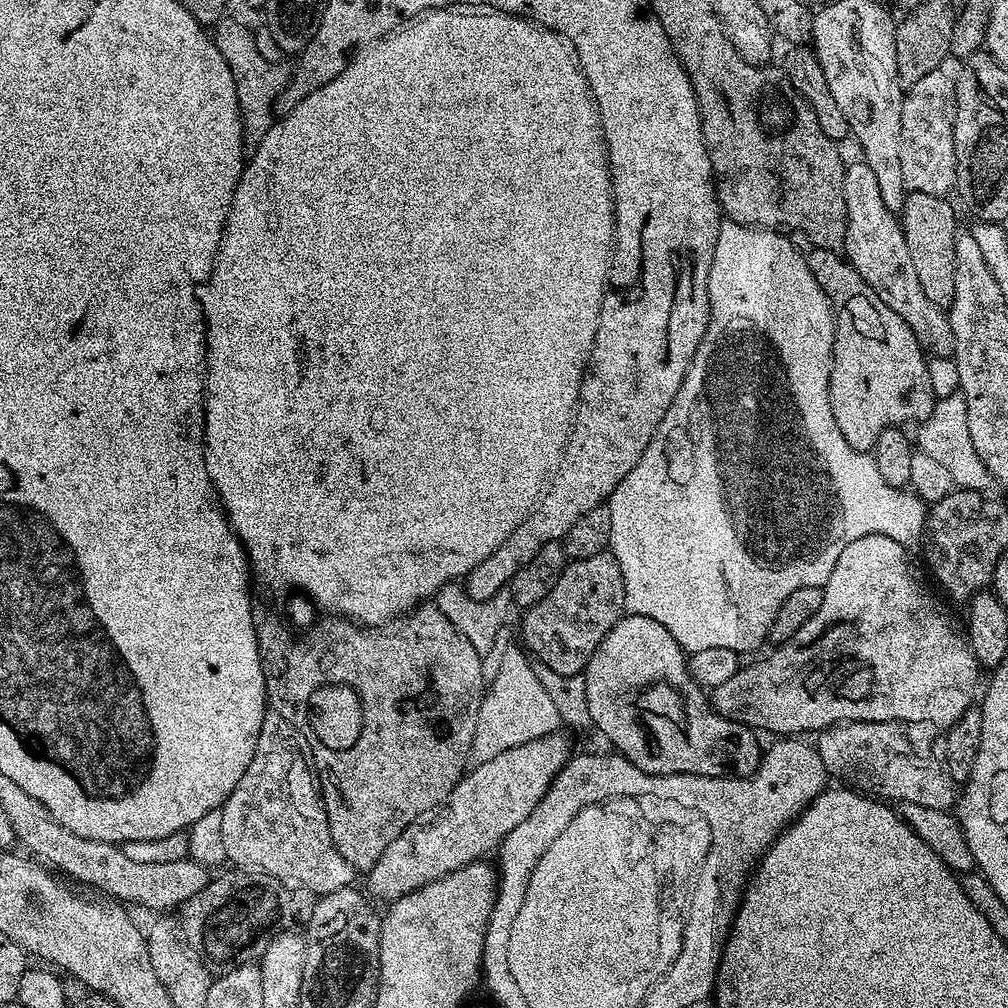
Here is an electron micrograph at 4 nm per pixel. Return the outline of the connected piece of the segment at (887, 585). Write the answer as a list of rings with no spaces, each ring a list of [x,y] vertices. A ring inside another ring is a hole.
[[[880,532],[854,538],[854,542],[850,542],[850,546],[842,550],[842,554],[838,554],[838,562],[834,562],[834,570],[828,581],[824,583],[823,589],[822,606],[818,606],[816,613],[789,640],[773,647],[771,649],[773,652],[769,656],[764,656],[753,664],[745,663],[730,678],[726,678],[726,682],[711,689],[710,703],[719,716],[737,720],[740,724],[747,724],[752,730],[765,728],[768,732],[780,732],[776,734],[804,734],[800,732],[810,730],[820,732],[836,723],[846,721],[894,721],[912,726],[922,723],[924,724],[922,726],[951,729],[964,717],[966,710],[973,707],[975,700],[972,699],[975,696],[977,699],[976,683],[980,680],[982,669],[976,663],[972,648],[968,641],[957,635],[944,608],[941,608],[932,596],[928,596],[928,588],[924,588],[924,580],[920,580],[920,572],[916,572],[916,568],[908,564],[908,556],[904,556],[904,552],[900,552],[900,548],[892,544],[892,538],[886,538]]]

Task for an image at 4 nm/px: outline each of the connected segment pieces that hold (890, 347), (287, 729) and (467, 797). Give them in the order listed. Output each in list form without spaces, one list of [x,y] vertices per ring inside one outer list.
[[[813,247],[806,259],[818,286],[827,294],[836,317],[836,344],[832,348],[832,373],[828,383],[830,394],[830,410],[834,414],[834,422],[838,422],[838,430],[842,430],[842,438],[850,442],[856,452],[871,453],[878,436],[887,428],[908,426],[911,420],[919,421],[932,412],[934,395],[932,396],[932,376],[928,373],[929,361],[921,348],[918,338],[914,338],[914,330],[874,294],[860,275],[852,269],[843,255],[827,248]]]
[[[275,710],[265,711],[254,758],[240,776],[238,786],[234,786],[219,809],[222,814],[222,842],[225,856],[230,854],[240,864],[248,865],[251,871],[283,880],[285,884],[305,892],[323,894],[349,887],[353,883],[354,869],[340,860],[328,842],[328,828],[324,828],[324,816],[320,816],[320,804],[316,804],[316,792],[312,792],[312,781],[316,778],[314,768],[306,765],[306,757],[304,737],[298,729]]]
[[[557,730],[544,737],[534,738],[533,741],[514,746],[513,749],[501,752],[496,758],[465,771],[449,794],[443,810],[433,811],[427,818],[421,818],[416,823],[406,826],[406,830],[402,830],[402,834],[398,834],[398,838],[394,838],[394,842],[390,842],[386,850],[382,850],[382,858],[378,858],[378,862],[366,873],[369,888],[367,891],[373,897],[376,895],[380,900],[391,902],[418,890],[423,884],[442,878],[447,872],[477,863],[481,858],[487,857],[484,855],[491,848],[492,851],[499,849],[510,830],[514,830],[518,822],[526,822],[526,818],[530,818],[530,810],[538,806],[538,802],[552,785],[552,779],[568,763],[568,740],[562,733],[563,731]]]

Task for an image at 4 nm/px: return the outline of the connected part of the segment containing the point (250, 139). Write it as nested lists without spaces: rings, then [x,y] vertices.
[[[224,24],[224,28],[220,28],[220,32],[213,36],[213,40],[218,46],[219,53],[225,58],[226,64],[230,66],[235,89],[238,90],[239,108],[244,126],[243,138],[247,144],[257,144],[269,132],[272,124],[268,121],[270,100],[256,100],[256,96],[274,96],[284,82],[284,70],[268,64],[261,45],[257,43],[255,36],[247,32],[231,32],[229,25]]]

